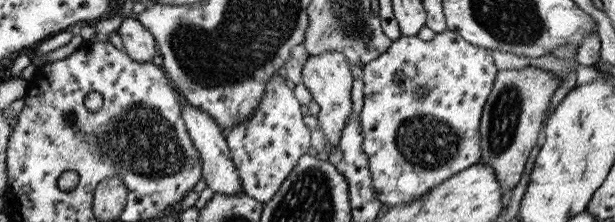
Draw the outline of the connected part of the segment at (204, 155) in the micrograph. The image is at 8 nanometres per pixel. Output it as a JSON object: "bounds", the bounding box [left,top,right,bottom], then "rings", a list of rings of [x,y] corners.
{"bounds":[180,102,242,196],"rings":[[[182,102],[180,106],[180,116],[182,122],[184,122],[186,133],[192,140],[202,162],[201,179],[205,181],[205,185],[216,193],[231,196],[242,194],[241,181],[236,168],[230,161],[227,143],[225,142],[224,134],[220,131],[220,127],[210,119],[210,116],[205,111],[185,102]]]}

